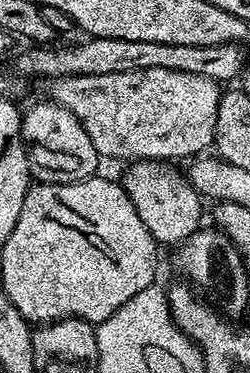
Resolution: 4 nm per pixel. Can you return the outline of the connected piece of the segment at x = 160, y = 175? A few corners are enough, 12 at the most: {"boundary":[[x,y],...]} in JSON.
{"boundary":[[159,159],[127,164],[122,186],[157,244],[201,230],[202,196]]}

